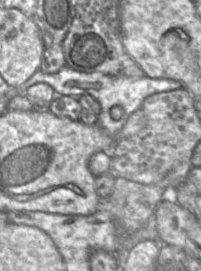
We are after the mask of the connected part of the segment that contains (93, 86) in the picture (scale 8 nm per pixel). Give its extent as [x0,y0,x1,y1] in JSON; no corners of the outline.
[17,66,183,137]

